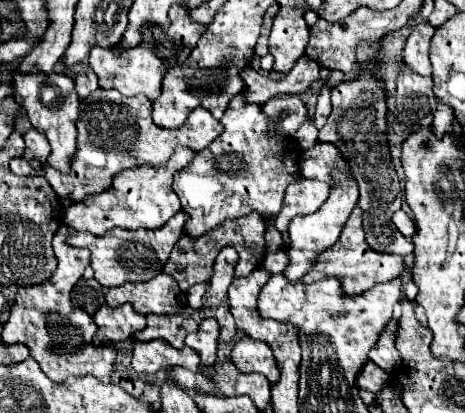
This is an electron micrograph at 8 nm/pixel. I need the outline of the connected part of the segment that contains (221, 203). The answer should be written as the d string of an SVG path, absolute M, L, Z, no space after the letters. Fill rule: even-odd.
M236 94L222 120L224 124L224 132L220 138L216 138L208 150L210 152L198 152L194 162L178 172L174 176L174 192L178 194L180 202L182 202L182 210L190 216L186 220L186 226L184 226L184 232L188 236L202 236L204 232L216 228L218 224L222 224L224 220L234 220L234 218L240 218L240 216L246 216L250 214L252 210L258 212L260 216L274 216L280 212L282 208L282 202L284 202L284 192L286 192L286 186L290 182L298 182L302 180L302 168L300 168L300 150L298 146L294 144L294 140L286 138L286 136L280 136L280 134L272 134L268 132L268 126L270 126L270 118L264 114L262 110L262 104L248 104L244 94ZM202 180L210 180L210 184L202 186Z

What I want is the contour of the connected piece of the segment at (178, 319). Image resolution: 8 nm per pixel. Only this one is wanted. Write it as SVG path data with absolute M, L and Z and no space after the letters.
M184 308L182 314L172 314L172 316L158 316L158 314L148 314L146 316L146 328L134 334L138 340L156 340L162 338L174 348L184 348L184 338L186 334L198 330L202 322L202 316L194 308Z

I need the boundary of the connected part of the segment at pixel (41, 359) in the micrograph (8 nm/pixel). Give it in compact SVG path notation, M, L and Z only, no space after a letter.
M66 224L60 226L52 240L52 248L58 260L56 272L46 280L44 284L20 288L16 294L16 304L12 306L10 318L4 324L2 330L2 342L22 342L28 346L30 356L40 364L42 372L52 382L64 382L70 376L82 378L82 376L96 376L100 382L110 382L114 360L116 360L116 348L112 344L102 346L90 346L84 348L82 340L84 336L92 338L94 332L78 332L78 324L94 324L88 312L74 308L70 302L70 292L74 284L82 278L84 268L90 264L90 250L86 248L74 248L66 240L70 236L70 228Z

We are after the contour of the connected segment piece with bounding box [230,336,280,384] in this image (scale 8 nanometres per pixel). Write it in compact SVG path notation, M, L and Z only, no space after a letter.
M244 336L240 342L234 344L230 358L240 372L260 372L268 378L270 384L276 384L280 380L280 372L272 356L272 350L268 344L260 340Z

